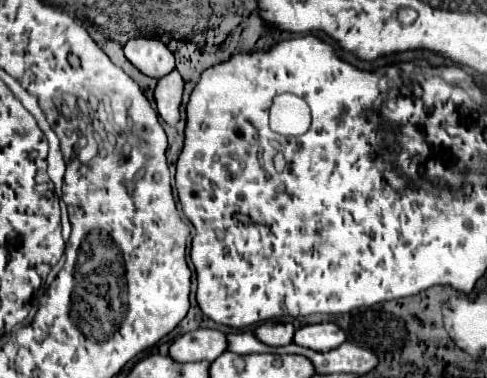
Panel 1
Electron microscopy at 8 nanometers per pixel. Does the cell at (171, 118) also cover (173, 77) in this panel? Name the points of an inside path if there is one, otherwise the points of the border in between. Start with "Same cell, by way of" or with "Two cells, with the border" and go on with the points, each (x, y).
Same cell, by way of (172, 98)

